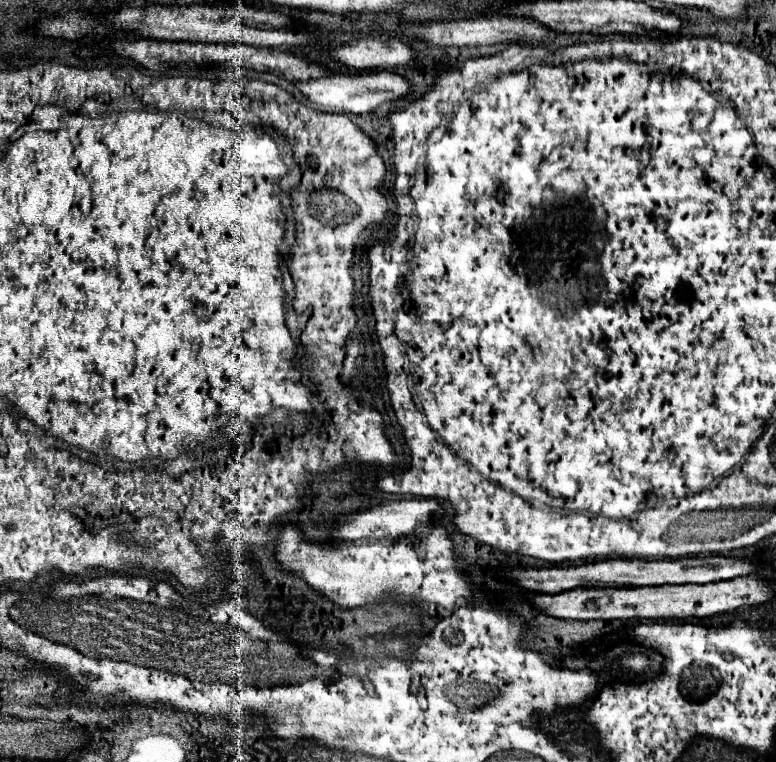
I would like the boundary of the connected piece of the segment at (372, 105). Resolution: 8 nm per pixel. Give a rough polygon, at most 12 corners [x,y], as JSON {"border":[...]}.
{"border":[[386,70],[298,82],[328,112],[368,114],[410,94]]}

